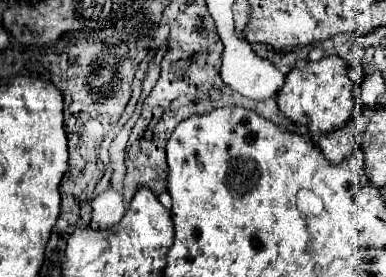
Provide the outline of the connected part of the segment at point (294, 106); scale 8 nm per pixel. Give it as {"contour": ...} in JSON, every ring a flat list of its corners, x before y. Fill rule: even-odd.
{"contour":[[331,56,319,62,307,62,303,70,293,68,285,76,285,86,277,96,277,106,285,118,309,128,309,136,329,134,345,126,351,118,355,100,353,100,353,82,349,78,349,66,343,58]]}

